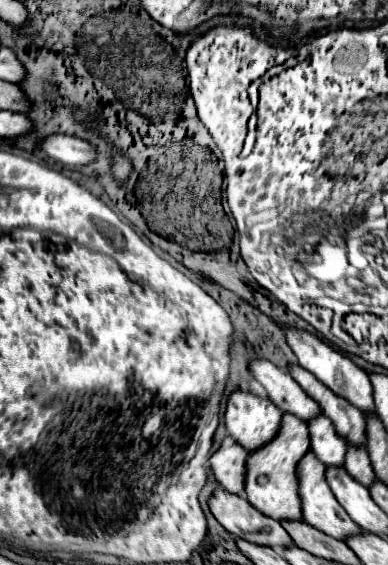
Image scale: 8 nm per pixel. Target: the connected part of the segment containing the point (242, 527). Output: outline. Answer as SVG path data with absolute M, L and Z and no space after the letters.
M224 489L214 491L210 499L210 509L220 521L220 525L240 539L246 539L256 545L282 549L292 545L292 537L278 521L264 517L264 513L254 509L248 501L242 501L240 497Z

